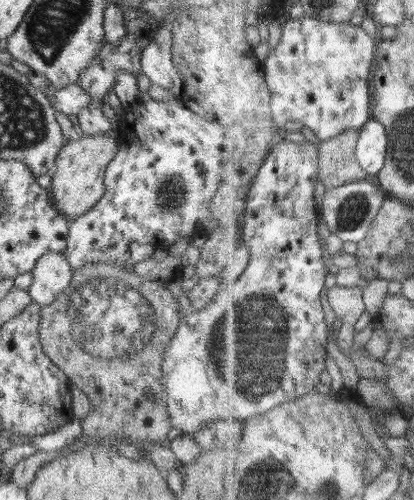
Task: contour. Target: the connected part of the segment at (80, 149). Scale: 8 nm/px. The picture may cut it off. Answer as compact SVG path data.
M117 132L73 137L57 153L50 175L50 198L55 208L68 219L76 218L91 210L105 194L104 174L109 162L119 150Z

